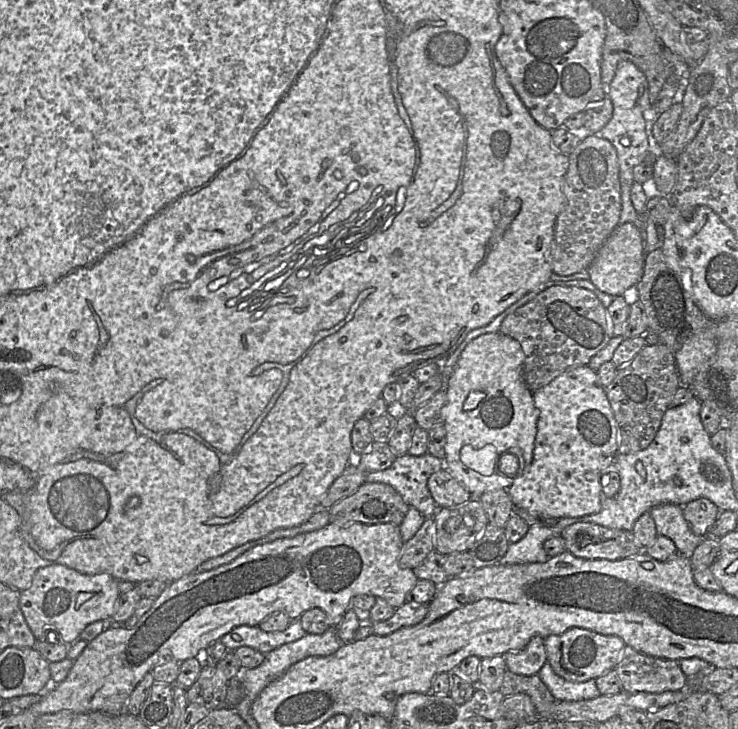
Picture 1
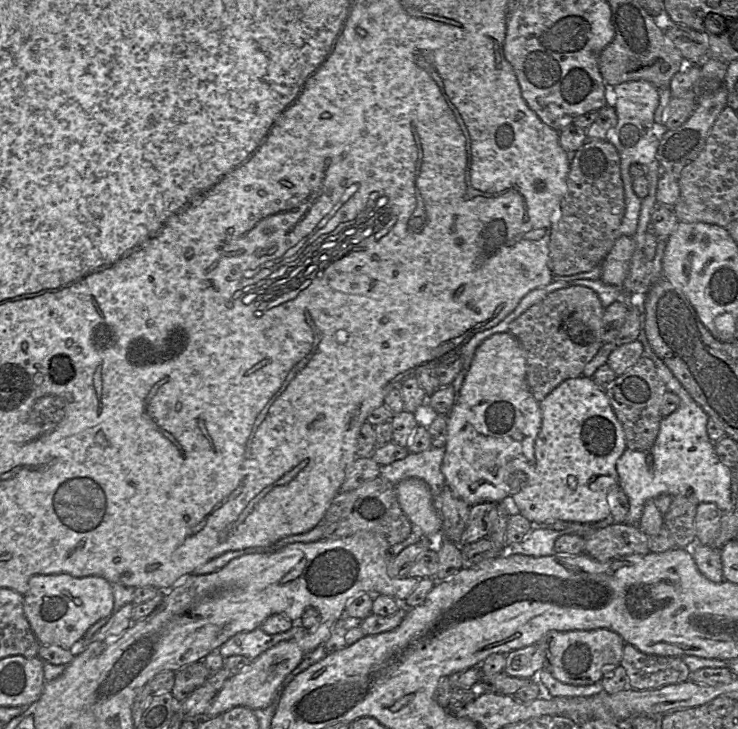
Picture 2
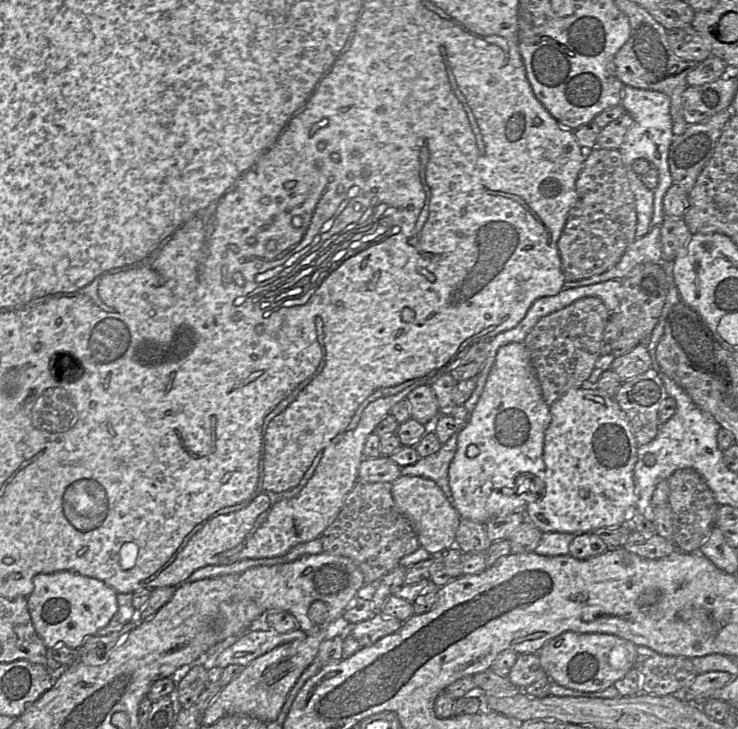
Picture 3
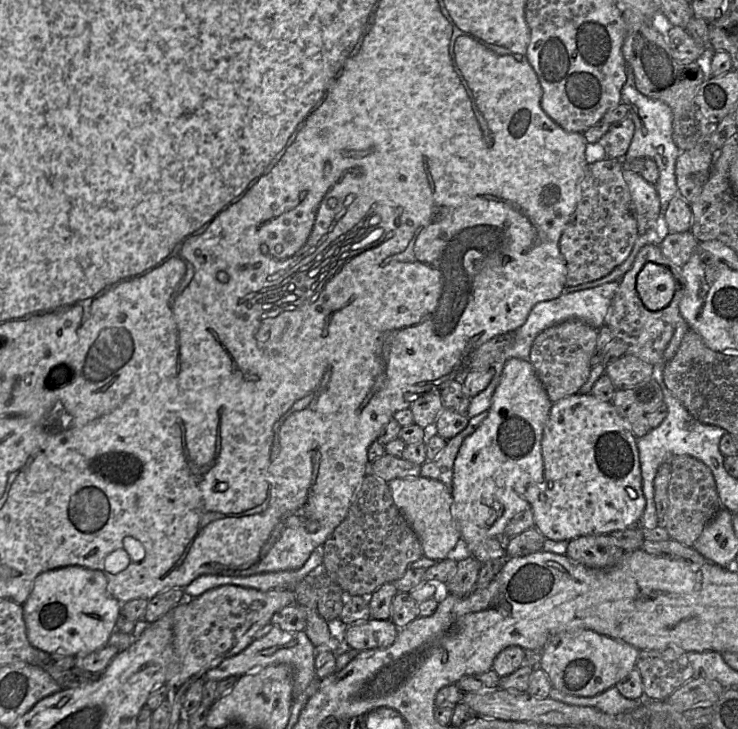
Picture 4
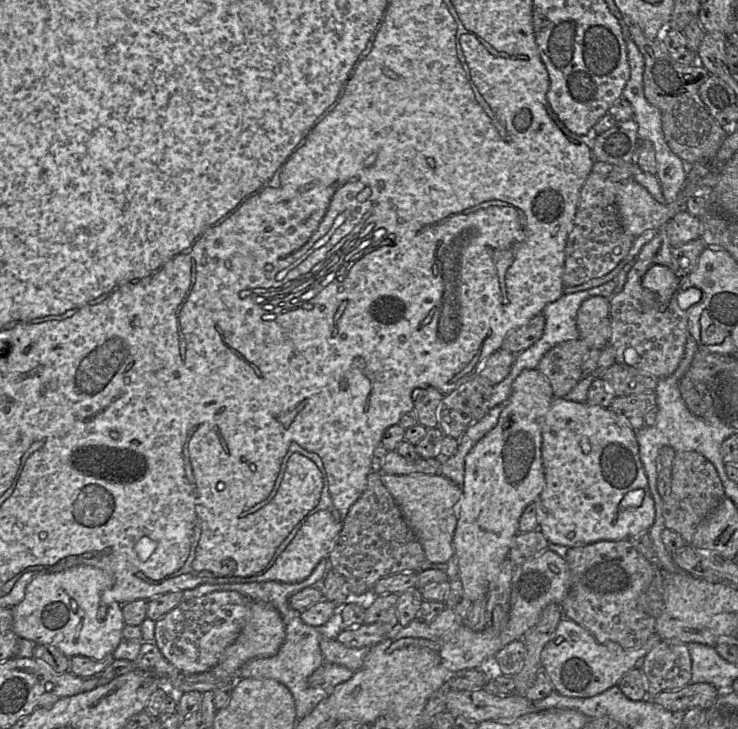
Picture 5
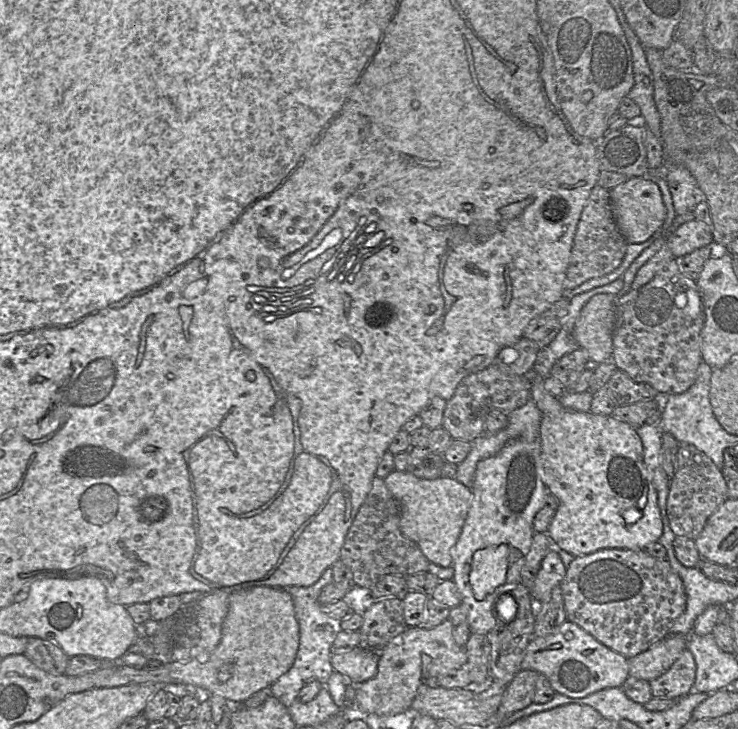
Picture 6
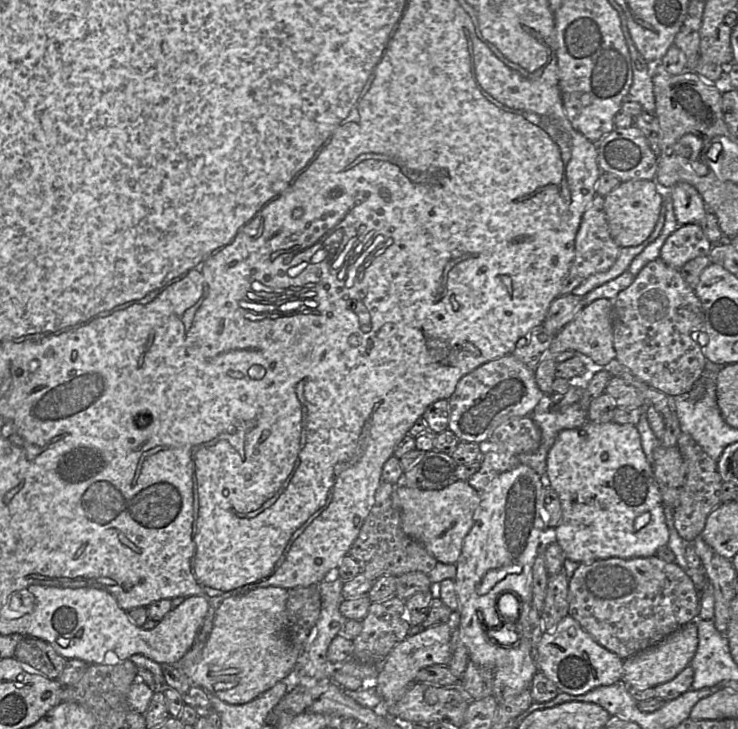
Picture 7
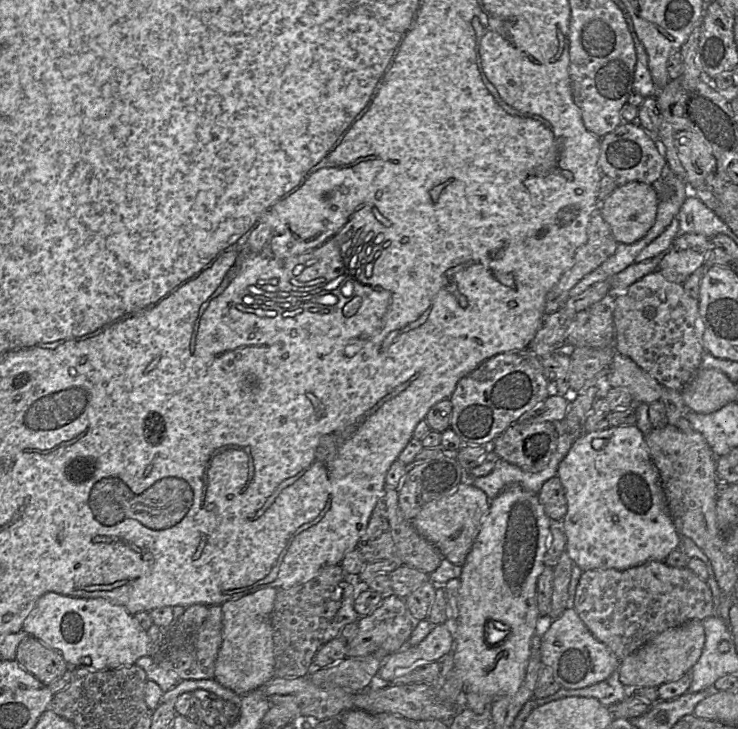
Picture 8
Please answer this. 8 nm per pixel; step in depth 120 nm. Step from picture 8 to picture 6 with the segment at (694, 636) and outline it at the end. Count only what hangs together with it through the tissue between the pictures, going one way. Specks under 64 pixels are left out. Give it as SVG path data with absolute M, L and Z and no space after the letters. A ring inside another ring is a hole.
M670 635L628 659L629 675L651 681L666 672L686 648L685 636Z

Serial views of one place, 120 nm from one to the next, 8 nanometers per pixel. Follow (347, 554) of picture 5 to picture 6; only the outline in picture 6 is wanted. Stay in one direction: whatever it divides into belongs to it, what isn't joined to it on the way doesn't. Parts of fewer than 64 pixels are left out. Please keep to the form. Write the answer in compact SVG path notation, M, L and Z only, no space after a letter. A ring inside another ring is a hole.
M375 476L340 551L340 559L353 573L353 585L371 589L385 575L410 576L428 571L430 561L415 542L400 530L400 506L384 479Z

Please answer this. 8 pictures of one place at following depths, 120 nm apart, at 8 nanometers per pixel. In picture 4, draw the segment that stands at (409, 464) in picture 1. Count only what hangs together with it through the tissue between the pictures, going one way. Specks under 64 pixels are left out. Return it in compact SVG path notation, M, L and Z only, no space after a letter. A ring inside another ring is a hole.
M484 411L470 418L467 427L455 437L447 440L446 447L434 460L427 460L421 465L420 476L440 481L452 494L453 467L459 449L465 438L478 428L487 415L488 411Z

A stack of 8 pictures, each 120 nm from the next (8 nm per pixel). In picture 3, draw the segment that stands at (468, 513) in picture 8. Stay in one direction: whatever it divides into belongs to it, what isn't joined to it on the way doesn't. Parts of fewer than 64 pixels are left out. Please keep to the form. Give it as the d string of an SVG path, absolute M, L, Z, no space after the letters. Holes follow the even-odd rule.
M401 475L392 483L392 495L398 509L411 523L421 547L435 555L455 546L461 517L434 481L420 476Z

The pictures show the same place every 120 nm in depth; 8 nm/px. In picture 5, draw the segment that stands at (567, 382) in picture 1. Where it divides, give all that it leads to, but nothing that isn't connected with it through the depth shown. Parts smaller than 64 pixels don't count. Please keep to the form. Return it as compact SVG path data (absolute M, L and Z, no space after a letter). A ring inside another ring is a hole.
M554 397L542 419L542 461L545 485L534 504L539 530L549 543L574 548L648 533L655 520L654 500L640 460L636 432L622 416L610 408Z

